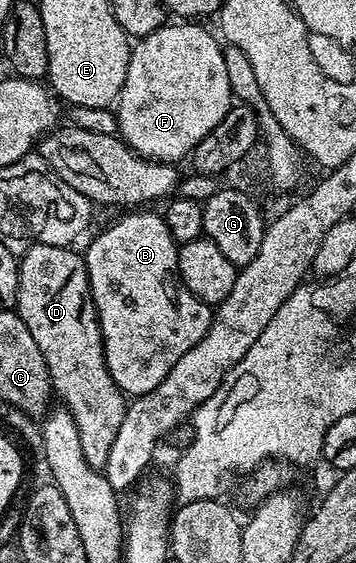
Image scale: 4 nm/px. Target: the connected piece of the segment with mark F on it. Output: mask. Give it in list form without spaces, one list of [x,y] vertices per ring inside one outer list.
[[[173,21],[168,25],[163,25],[159,29],[155,29],[149,35],[140,36],[132,44],[129,52],[129,64],[127,65],[127,77],[125,84],[121,90],[121,94],[115,104],[115,112],[117,117],[117,130],[120,138],[124,140],[126,146],[130,147],[134,153],[141,155],[142,158],[148,160],[157,160],[161,163],[176,164],[177,159],[192,156],[194,149],[199,145],[199,141],[203,141],[203,137],[207,137],[215,129],[215,125],[219,125],[219,121],[223,121],[223,117],[227,117],[230,107],[234,106],[235,98],[232,93],[231,84],[227,81],[226,62],[222,51],[222,44],[219,42],[218,36],[208,31],[207,28],[201,27],[197,21]]]

